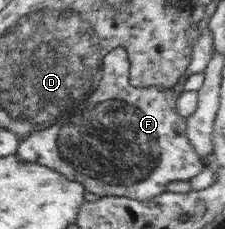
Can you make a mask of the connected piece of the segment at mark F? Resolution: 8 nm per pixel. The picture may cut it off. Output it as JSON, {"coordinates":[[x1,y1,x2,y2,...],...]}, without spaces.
{"coordinates":[[123,47,112,49,108,56,104,59,104,76,100,88,98,88,84,104,79,104,78,108,71,110,67,115,64,115,62,120,56,127,45,128,44,130,37,130,31,135,21,140,17,154,25,161,32,161,36,164,48,165,48,168,56,169,58,172,64,173,70,180,80,181,88,191,100,197,128,197,134,200,152,200,159,194,167,191,168,185,178,180,190,181,198,176,205,167,202,157,199,152,194,148,187,130,187,117,182,116,177,108,178,99,181,94,174,92,174,90,162,90,162,88,139,88,131,84,131,67,126,62,126,50]]}

